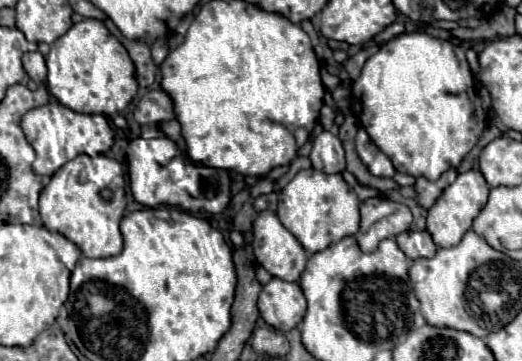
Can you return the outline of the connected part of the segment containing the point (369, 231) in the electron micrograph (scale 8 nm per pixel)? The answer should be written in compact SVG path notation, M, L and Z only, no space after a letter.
M373 197L361 203L361 229L355 235L363 251L375 251L379 241L407 231L413 223L411 209L387 197Z

